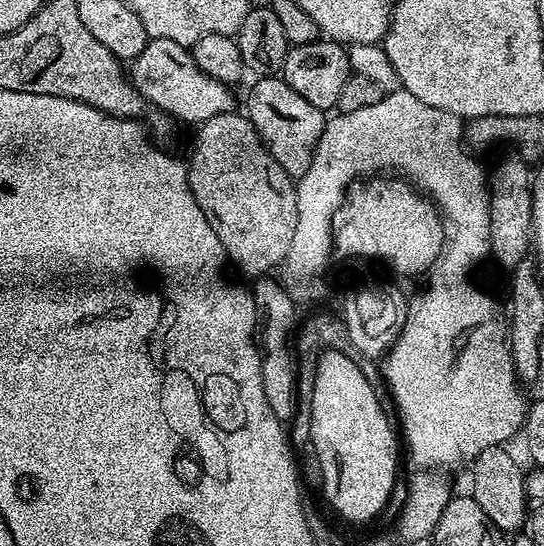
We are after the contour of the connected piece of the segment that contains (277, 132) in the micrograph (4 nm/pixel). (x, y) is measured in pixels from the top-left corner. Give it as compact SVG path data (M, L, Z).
M260 77L248 95L246 114L260 134L260 140L280 168L293 180L300 180L310 169L314 149L324 132L325 112L320 111L306 97L298 97L294 89L280 77Z

